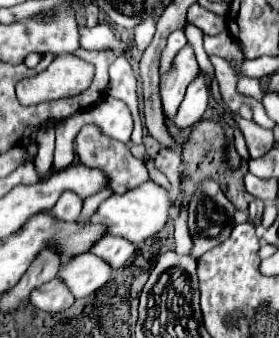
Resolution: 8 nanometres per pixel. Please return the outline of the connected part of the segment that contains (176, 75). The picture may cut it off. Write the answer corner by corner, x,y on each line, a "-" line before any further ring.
190,46
182,48
178,52
178,56
174,58
174,68
160,78
160,100
162,100
162,110
166,116
166,122
174,120
188,84
198,74
200,74
200,68
196,64
194,50

